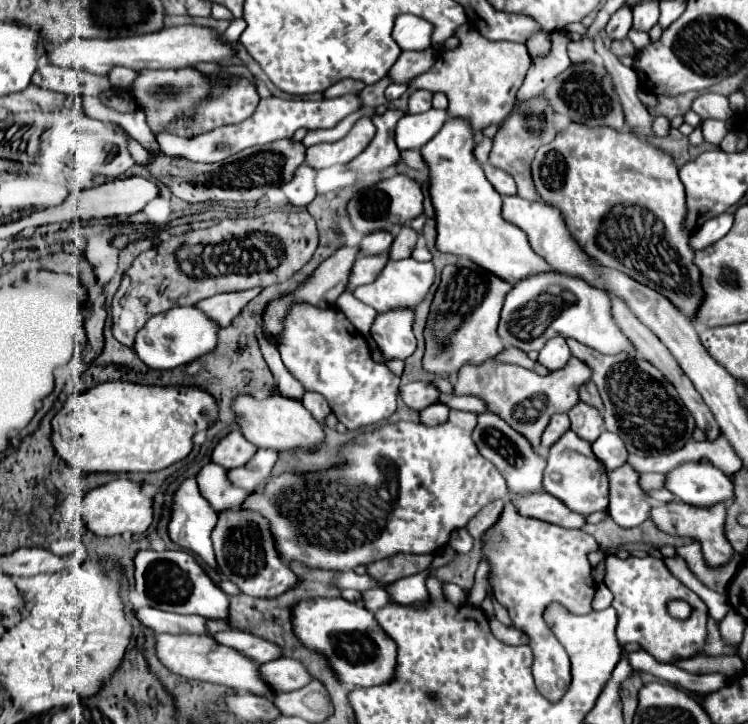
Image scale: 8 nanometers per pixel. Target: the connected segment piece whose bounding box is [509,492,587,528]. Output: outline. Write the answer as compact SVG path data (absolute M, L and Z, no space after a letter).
M509 492L509 498L517 506L519 514L539 518L563 528L583 528L587 524L587 516L573 514L573 510L567 510L563 502L559 502L551 494L513 494Z

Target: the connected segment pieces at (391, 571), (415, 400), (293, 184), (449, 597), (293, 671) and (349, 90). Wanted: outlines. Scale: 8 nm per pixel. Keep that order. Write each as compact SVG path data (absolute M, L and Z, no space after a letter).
M393 554L389 558L369 564L367 572L381 582L395 582L415 572L425 570L433 560L433 554Z
M413 382L399 388L403 402L413 410L423 410L427 404L433 404L439 400L441 392L433 382Z
M307 164L299 166L291 182L281 186L293 206L307 206L315 198L315 170Z
M451 582L443 584L443 596L445 596L445 600L447 600L447 602L451 602L453 606L465 604L465 600L467 600L465 590L463 590L463 588L459 588L457 584L451 584Z
M279 658L261 666L263 678L275 692L291 692L297 688L307 686L313 678L307 674L303 662L295 658Z
M345 78L345 80L337 82L335 86L329 86L323 96L325 98L337 98L337 96L345 96L345 94L359 94L359 90L363 90L363 86L365 86L365 82Z

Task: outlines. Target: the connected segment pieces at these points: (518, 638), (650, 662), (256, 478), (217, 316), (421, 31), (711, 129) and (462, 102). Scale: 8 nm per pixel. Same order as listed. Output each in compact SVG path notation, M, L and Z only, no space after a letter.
M497 618L490 619L490 628L494 636L501 642L508 645L523 645L529 644L529 639L525 634L517 632L515 628L511 630L511 626L506 626L499 622Z
M645 650L629 652L627 658L629 658L629 664L631 664L633 670L641 670L641 672L649 672L651 674L651 670L655 670L655 666L657 666L657 660L651 654L647 654Z
M261 448L251 458L251 462L247 462L247 466L231 470L229 478L235 486L253 492L259 484L263 484L271 476L271 470L273 470L275 462L277 462L277 452Z
M259 288L253 290L243 290L243 292L229 292L229 294L215 294L207 300L197 302L199 310L207 314L219 328L227 328L233 318L243 310L243 306L259 294Z
M399 16L393 38L403 50L425 50L431 46L431 22L423 22L423 18L415 16Z
M703 120L701 124L701 130L703 130L703 136L707 142L711 144L719 144L723 140L723 136L727 134L727 128L725 128L725 122L723 120Z
M469 24L455 30L459 46L455 50L443 50L443 60L435 60L433 68L407 82L409 88L425 88L431 92L443 92L449 98L447 114L451 118L467 118L473 132L481 134L489 124L501 124L515 106L515 94L521 88L531 56L525 44L515 42L491 42Z

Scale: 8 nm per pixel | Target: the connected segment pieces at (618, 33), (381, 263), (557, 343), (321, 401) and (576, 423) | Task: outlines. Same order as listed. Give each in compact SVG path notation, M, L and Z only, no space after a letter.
M621 6L609 20L605 32L611 40L623 40L627 36L627 32L633 28L631 22L631 8L629 6Z
M379 254L379 256L371 256L371 258L357 258L355 264L353 264L353 270L351 270L351 278L349 278L349 284L347 284L347 290L353 292L357 286L363 286L363 284L369 284L371 280L375 280L381 270L385 268L387 264L387 256L385 254Z
M563 336L551 338L551 342L547 342L545 348L539 352L539 362L549 370L563 368L569 362L569 358L571 358L571 350Z
M306 391L307 394L303 396L307 396L307 404L303 404L307 410L313 414L313 417L319 421L320 423L324 423L326 417L331 413L331 409L325 400L325 398L317 393Z
M579 402L577 406L571 408L569 412L569 418L571 418L571 430L587 440L587 442L595 442L599 438L599 434L603 432L603 416L597 408L593 406L587 406L585 402Z

